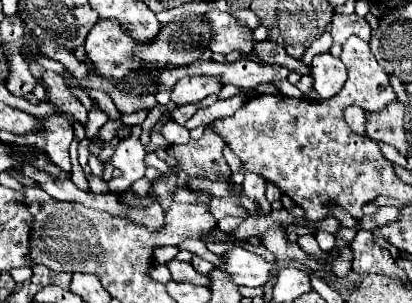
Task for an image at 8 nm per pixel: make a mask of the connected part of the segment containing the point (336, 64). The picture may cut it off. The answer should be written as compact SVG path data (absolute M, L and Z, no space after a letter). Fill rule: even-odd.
M323 53L313 59L311 75L315 79L313 87L323 99L337 95L347 79L341 59L335 59L331 53Z

